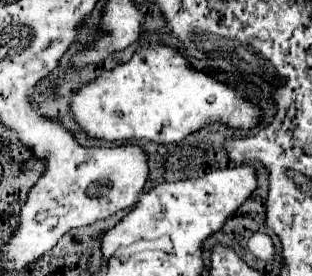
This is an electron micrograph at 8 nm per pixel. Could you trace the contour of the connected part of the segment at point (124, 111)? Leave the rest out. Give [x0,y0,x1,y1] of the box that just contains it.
[70,43,260,145]

